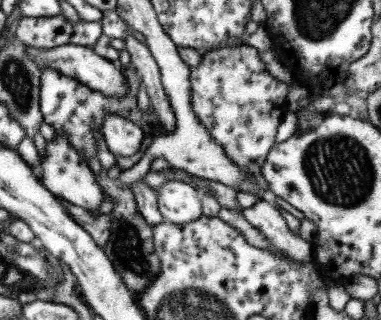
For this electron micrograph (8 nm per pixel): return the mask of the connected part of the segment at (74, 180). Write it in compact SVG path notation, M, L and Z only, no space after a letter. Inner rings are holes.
M57 133L56 138L53 141L47 141L47 143L46 155L41 157L39 165L40 168L43 167L40 180L42 185L59 199L64 199L74 203L76 206L81 206L91 213L99 213L99 205L107 199L107 195L99 187L99 183L97 183L92 169L89 168L88 162L69 143L66 135Z

